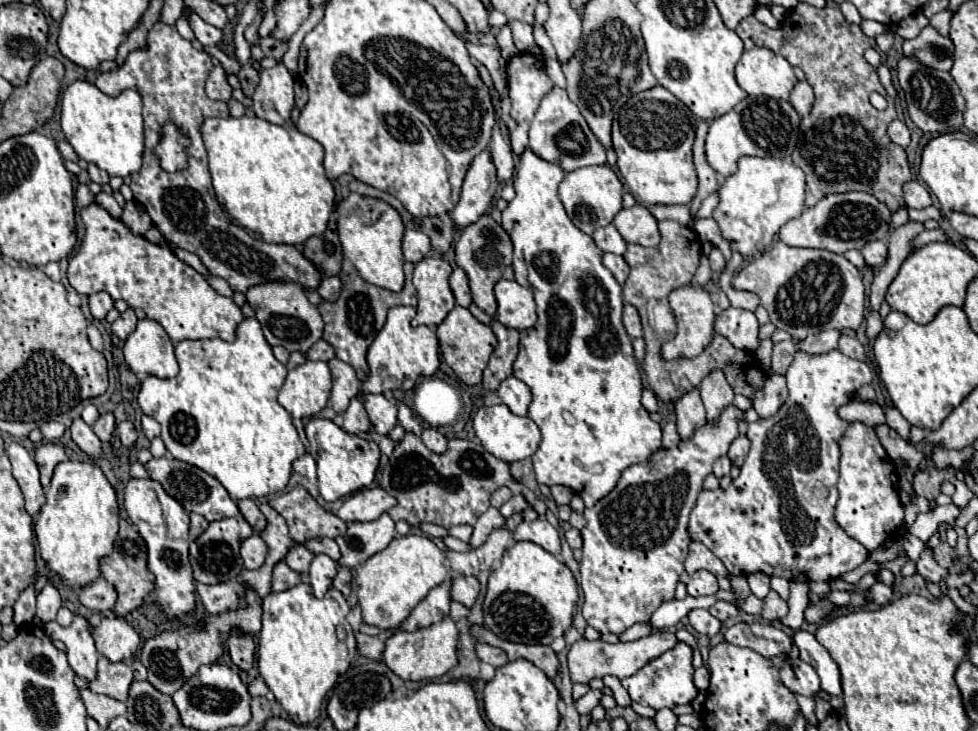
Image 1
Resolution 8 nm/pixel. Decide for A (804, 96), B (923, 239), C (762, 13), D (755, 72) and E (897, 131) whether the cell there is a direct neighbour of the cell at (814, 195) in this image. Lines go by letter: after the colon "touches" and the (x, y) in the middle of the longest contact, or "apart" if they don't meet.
A: touches (814, 97)
B: apart
C: touches (765, 24)
D: touches (776, 54)
E: touches (889, 135)

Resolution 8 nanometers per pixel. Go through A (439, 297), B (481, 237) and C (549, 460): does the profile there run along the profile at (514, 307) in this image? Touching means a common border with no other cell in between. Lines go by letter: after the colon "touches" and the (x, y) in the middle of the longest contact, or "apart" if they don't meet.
A: apart
B: touches (495, 296)
C: touches (535, 304)

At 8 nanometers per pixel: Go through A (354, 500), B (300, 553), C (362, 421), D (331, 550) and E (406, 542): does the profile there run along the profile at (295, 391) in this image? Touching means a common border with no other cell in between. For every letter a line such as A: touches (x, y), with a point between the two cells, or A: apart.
A: apart
B: apart
C: apart
D: apart
E: apart

